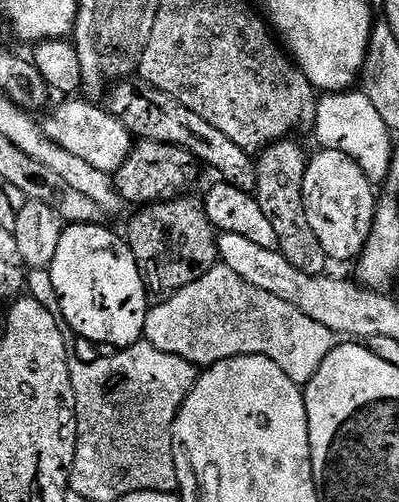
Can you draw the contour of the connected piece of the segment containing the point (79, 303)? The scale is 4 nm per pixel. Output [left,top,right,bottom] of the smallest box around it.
[49,224,149,351]

